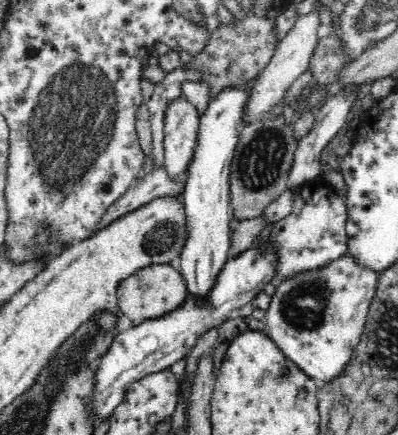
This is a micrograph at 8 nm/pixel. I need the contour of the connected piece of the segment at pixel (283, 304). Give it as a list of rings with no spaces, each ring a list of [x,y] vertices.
[[[350,249],[316,268],[297,269],[296,273],[290,273],[288,277],[282,277],[280,282],[275,283],[276,292],[271,296],[272,300],[263,320],[265,323],[263,334],[290,360],[304,369],[308,376],[326,382],[336,378],[346,368],[354,354],[356,344],[360,342],[380,274],[378,268],[359,260],[359,256],[355,256]]]

